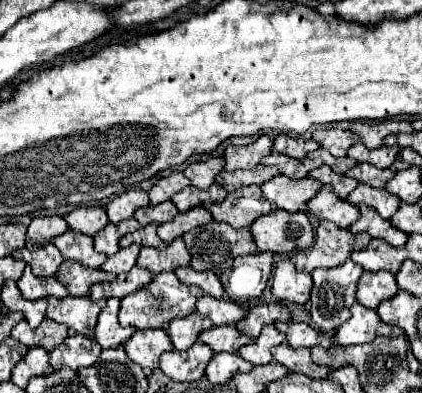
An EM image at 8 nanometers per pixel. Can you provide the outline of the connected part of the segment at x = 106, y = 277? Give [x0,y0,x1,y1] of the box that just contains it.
[55,261,117,297]

